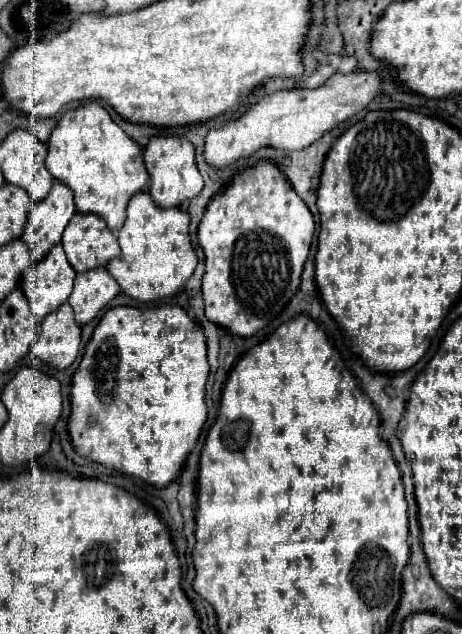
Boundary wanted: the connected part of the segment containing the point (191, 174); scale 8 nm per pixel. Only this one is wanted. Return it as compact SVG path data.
M153 136L149 144L145 146L143 160L151 178L151 188L149 194L151 198L161 206L181 206L185 200L197 196L203 188L203 178L197 170L195 164L195 148L189 140L179 140L179 138L161 138Z

